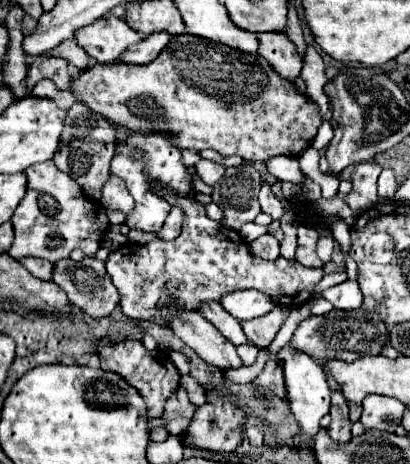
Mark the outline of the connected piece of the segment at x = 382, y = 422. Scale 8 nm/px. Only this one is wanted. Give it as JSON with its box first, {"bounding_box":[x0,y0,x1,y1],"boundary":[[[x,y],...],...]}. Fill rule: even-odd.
{"bounding_box":[359,396,393,430],"boundary":[[[367,396],[363,400],[363,414],[359,422],[365,430],[393,430],[393,398],[387,396]]]}

